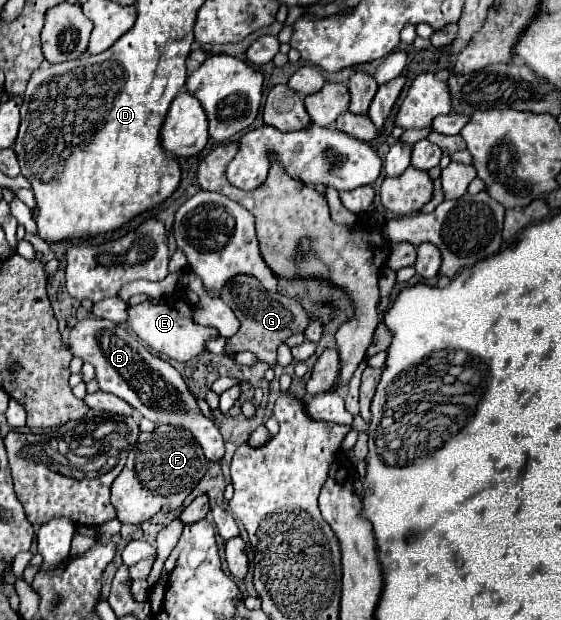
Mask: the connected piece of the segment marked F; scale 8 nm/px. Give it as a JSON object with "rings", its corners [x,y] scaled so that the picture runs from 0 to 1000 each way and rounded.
{"rings":[[[280,687],[273,697],[251,697],[244,716],[226,735],[226,748],[198,784],[198,813],[219,845],[251,845],[280,826],[316,823],[369,758],[369,742],[340,697],[308,687]]]}

